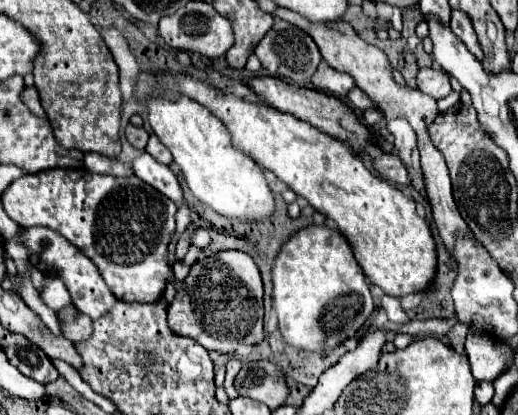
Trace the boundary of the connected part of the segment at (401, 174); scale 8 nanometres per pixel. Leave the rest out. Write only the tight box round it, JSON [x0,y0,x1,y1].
[374,153,410,185]

